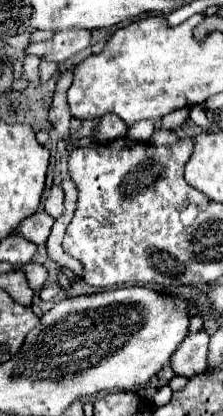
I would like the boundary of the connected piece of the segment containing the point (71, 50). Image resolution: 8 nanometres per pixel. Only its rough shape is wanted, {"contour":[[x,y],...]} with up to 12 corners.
{"contour":[[70,28],[26,48],[50,62],[64,62],[90,46],[92,30]]}

